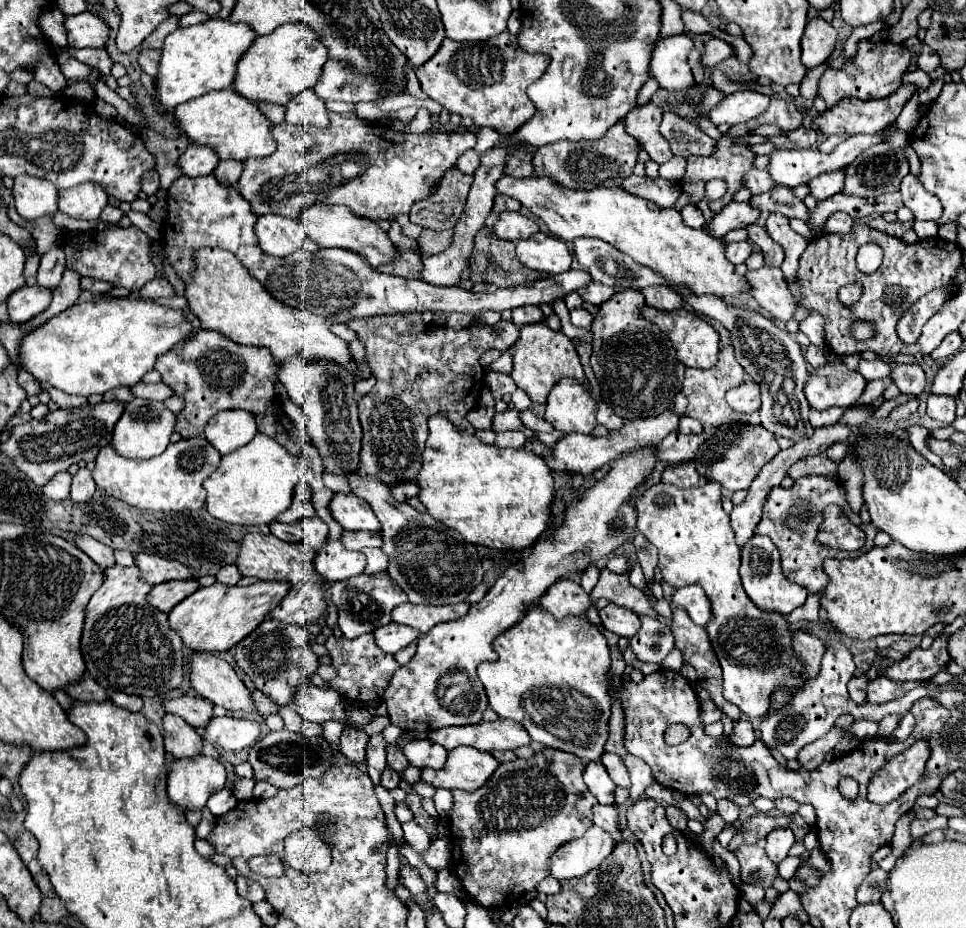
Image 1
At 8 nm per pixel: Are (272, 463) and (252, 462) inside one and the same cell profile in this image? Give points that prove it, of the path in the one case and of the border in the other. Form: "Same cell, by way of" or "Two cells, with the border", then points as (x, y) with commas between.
Same cell, by way of (249, 467)

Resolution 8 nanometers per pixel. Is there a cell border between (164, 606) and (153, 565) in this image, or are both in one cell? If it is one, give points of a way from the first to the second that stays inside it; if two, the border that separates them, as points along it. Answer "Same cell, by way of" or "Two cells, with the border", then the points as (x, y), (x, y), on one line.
Two cells, with the border (152, 587), (156, 586), (157, 584), (160, 584), (161, 582), (170, 582), (171, 580), (188, 580), (192, 577)

